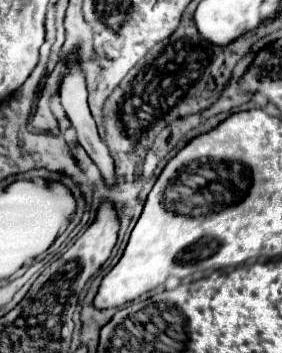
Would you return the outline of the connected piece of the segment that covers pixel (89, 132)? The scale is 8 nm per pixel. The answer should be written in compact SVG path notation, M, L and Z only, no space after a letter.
M70 52L66 56L66 72L64 72L64 78L62 78L62 84L60 84L60 98L62 98L62 106L66 110L66 116L70 118L74 130L76 130L76 136L78 136L78 142L82 144L82 148L88 152L88 156L96 162L96 166L100 168L104 180L108 184L114 184L114 162L108 154L108 148L106 144L102 142L102 138L98 136L98 130L96 130L96 122L90 114L90 108L88 108L88 88L86 88L86 76L84 76L84 68L82 68L82 62L80 62L80 56L78 52Z

